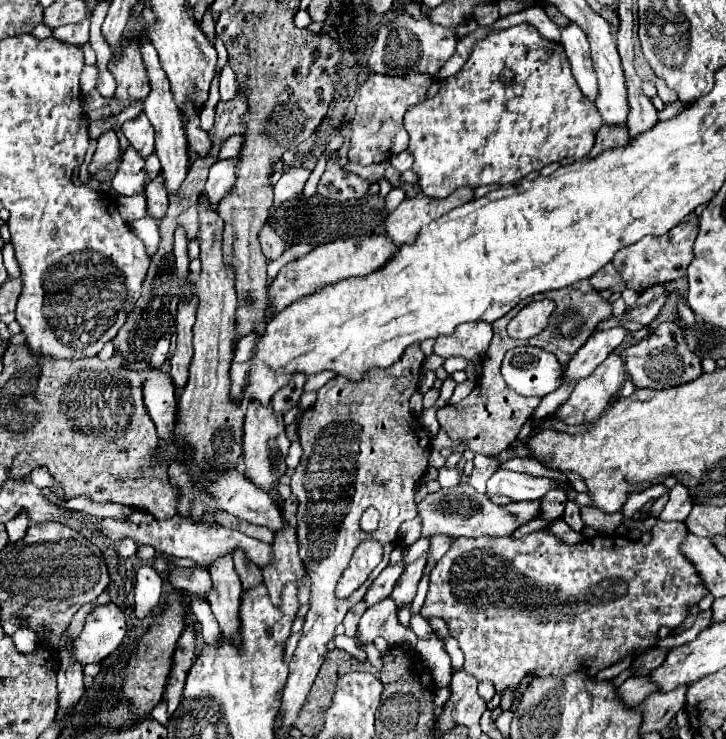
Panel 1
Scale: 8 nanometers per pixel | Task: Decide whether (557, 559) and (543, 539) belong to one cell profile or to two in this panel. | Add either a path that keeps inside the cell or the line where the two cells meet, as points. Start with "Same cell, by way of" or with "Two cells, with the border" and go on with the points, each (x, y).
Same cell, by way of (551, 552)

